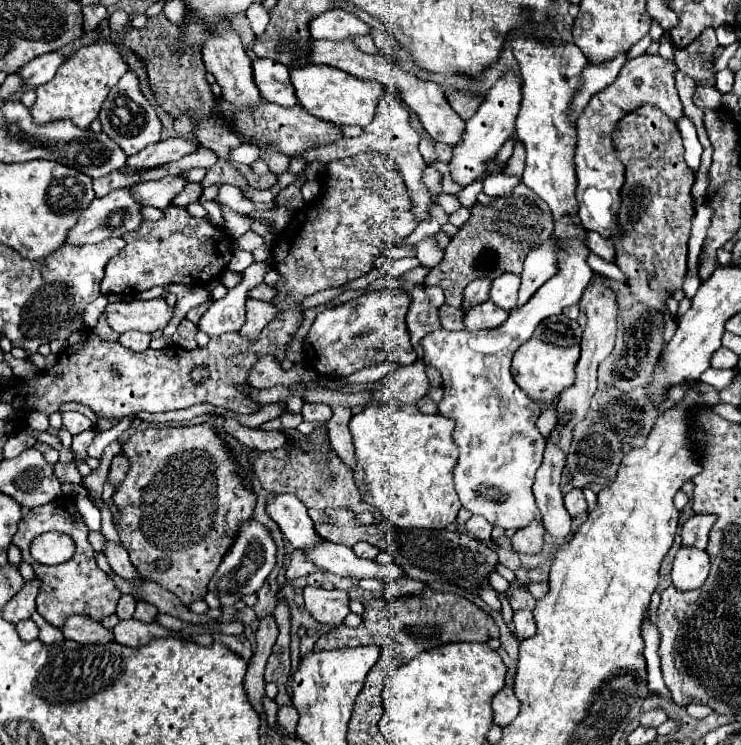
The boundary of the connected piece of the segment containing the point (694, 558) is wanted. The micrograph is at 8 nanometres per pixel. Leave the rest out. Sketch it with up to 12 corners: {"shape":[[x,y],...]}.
{"shape":[[681,546],[673,558],[673,586],[701,588],[709,576],[705,550]]}

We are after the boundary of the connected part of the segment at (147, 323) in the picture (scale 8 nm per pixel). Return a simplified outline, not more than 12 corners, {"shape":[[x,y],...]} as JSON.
{"shape":[[165,298],[117,300],[105,308],[119,334],[163,330],[175,308]]}

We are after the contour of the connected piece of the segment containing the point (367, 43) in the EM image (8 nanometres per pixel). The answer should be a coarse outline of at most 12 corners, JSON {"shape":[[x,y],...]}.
{"shape":[[371,36],[351,38],[361,52],[377,54]]}

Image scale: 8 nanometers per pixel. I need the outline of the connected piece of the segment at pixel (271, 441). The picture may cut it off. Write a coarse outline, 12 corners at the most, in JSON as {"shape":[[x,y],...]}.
{"shape":[[225,418],[225,432],[259,452],[287,444],[283,432],[241,426]]}

